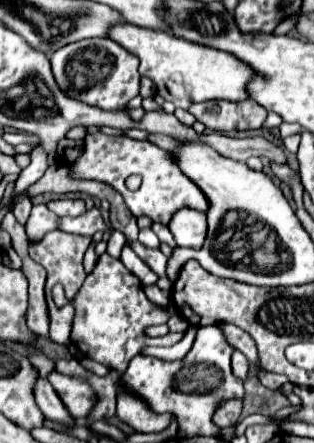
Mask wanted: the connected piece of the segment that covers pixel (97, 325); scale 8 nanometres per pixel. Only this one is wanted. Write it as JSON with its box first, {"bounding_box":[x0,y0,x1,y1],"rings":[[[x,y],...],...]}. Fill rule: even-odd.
{"bounding_box":[71,253,175,377],"rings":[[[103,253],[97,259],[95,269],[87,275],[83,287],[73,297],[75,307],[71,343],[81,351],[81,355],[113,369],[119,377],[127,371],[129,361],[149,345],[165,345],[165,337],[147,337],[145,329],[151,325],[167,323],[175,313],[175,305],[155,305],[151,303],[141,287],[141,281],[115,257]]]}

